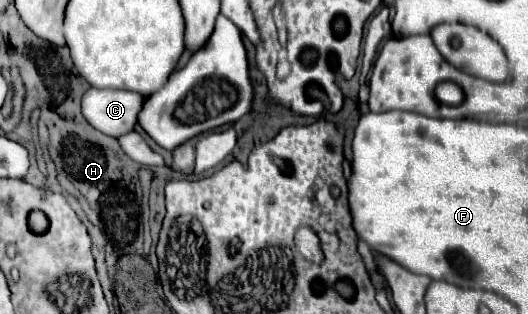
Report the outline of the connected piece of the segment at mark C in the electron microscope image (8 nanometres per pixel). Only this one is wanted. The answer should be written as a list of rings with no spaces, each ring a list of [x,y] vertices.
[[[90,88],[82,98],[82,114],[94,128],[118,138],[134,130],[142,104],[144,96],[130,90]]]

